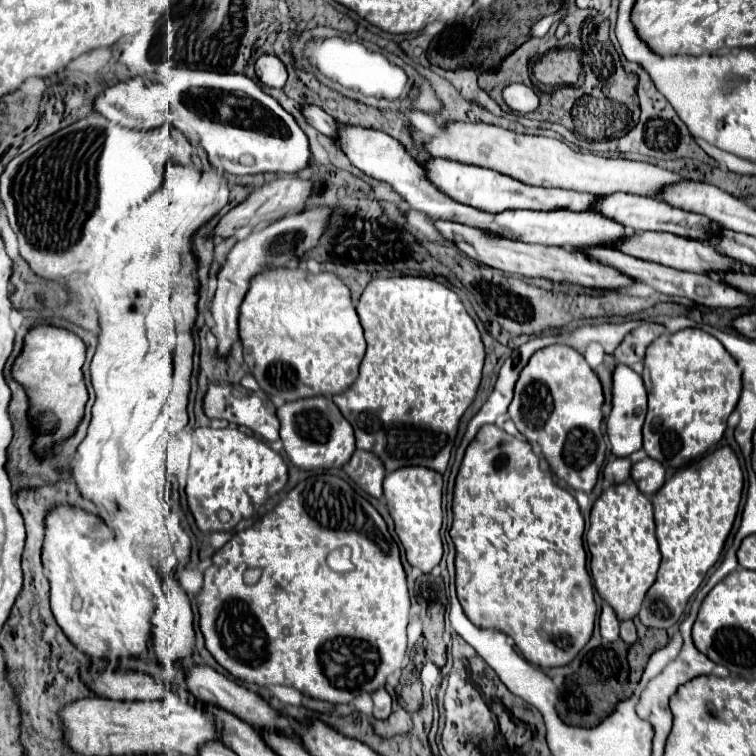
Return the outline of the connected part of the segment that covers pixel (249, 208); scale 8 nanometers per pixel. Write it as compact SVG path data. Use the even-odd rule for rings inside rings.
M292 176L292 178L278 178L274 182L268 182L262 188L254 190L242 204L232 208L220 220L214 234L220 236L220 238L226 238L226 236L232 236L236 232L236 228L240 228L240 226L266 226L270 222L276 222L282 216L288 216L292 212L300 212L304 208L304 204L306 204L308 196L310 196L310 180Z

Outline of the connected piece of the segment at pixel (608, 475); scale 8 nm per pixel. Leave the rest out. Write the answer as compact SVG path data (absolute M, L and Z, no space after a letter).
M616 458L606 464L604 480L608 480L610 484L622 484L630 478L630 470L632 470L630 458Z

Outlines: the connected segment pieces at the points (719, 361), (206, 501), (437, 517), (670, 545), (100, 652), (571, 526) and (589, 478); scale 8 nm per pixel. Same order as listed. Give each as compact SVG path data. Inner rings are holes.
M700 328L658 336L644 356L642 380L648 392L644 450L664 468L682 468L716 446L740 398L740 368L722 344Z
M196 428L194 430L194 446L192 446L192 458L190 458L190 470L188 470L188 484L186 484L186 496L188 506L196 518L196 524L202 532L230 532L240 520L252 518L268 498L276 496L288 480L288 466L282 460L278 452L274 452L264 440L256 436L248 436L240 432L238 428ZM228 510L232 514L230 522L220 522L218 512Z
M416 466L390 472L384 480L384 498L394 520L396 534L406 550L408 564L420 568L424 574L430 574L442 560L442 474Z
M722 446L678 470L654 496L656 538L662 552L658 578L646 594L640 608L640 622L648 628L668 630L686 610L690 596L702 584L706 572L718 562L724 542L732 530L740 498L742 470L730 446Z
M68 504L52 506L46 520L42 564L50 580L50 604L56 622L66 632L66 636L86 654L98 658L122 658L138 656L146 650L150 638L150 616L154 612L154 600L146 586L138 582L126 562L122 542L118 534L96 514L82 508L72 508Z
M484 426L480 432L474 436L472 444L466 448L460 472L456 476L456 488L452 502L453 524L450 530L452 542L456 546L456 592L458 600L464 608L464 614L476 624L478 628L486 630L498 630L504 632L514 640L522 656L532 662L534 666L540 668L550 668L550 666L564 666L568 664L590 640L592 630L594 630L594 620L596 620L596 604L594 604L594 590L592 590L592 578L586 570L586 552L584 552L584 518L580 514L580 506L576 498L554 484L552 476L540 468L540 458L534 454L532 446L526 440L518 440L504 432L498 426Z
M552 344L536 350L522 368L508 414L520 434L542 448L542 454L558 478L566 480L570 488L590 494L606 452L606 442L600 430L602 404L604 394L600 380L586 364L584 356L570 346Z

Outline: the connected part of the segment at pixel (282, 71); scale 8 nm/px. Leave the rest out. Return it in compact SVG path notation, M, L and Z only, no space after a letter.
M260 56L256 60L256 76L264 86L270 88L282 88L286 84L286 66L276 56Z

